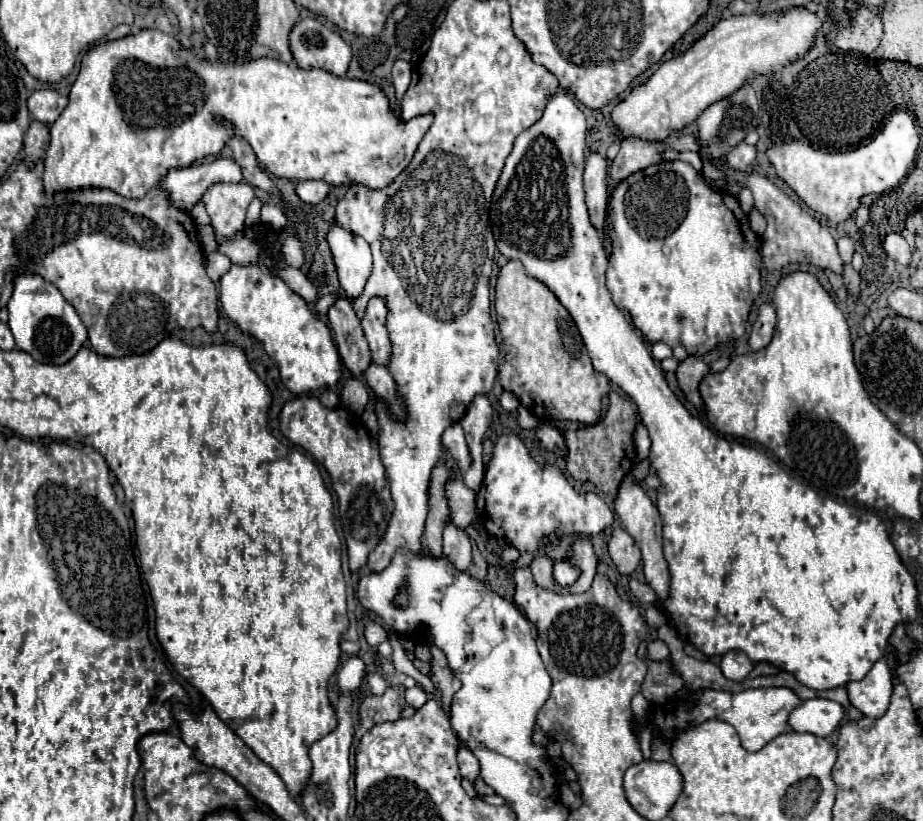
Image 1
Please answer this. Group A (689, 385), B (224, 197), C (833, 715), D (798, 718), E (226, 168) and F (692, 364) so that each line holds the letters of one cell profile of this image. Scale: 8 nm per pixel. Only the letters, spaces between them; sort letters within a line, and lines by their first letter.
A F
B
C D
E

